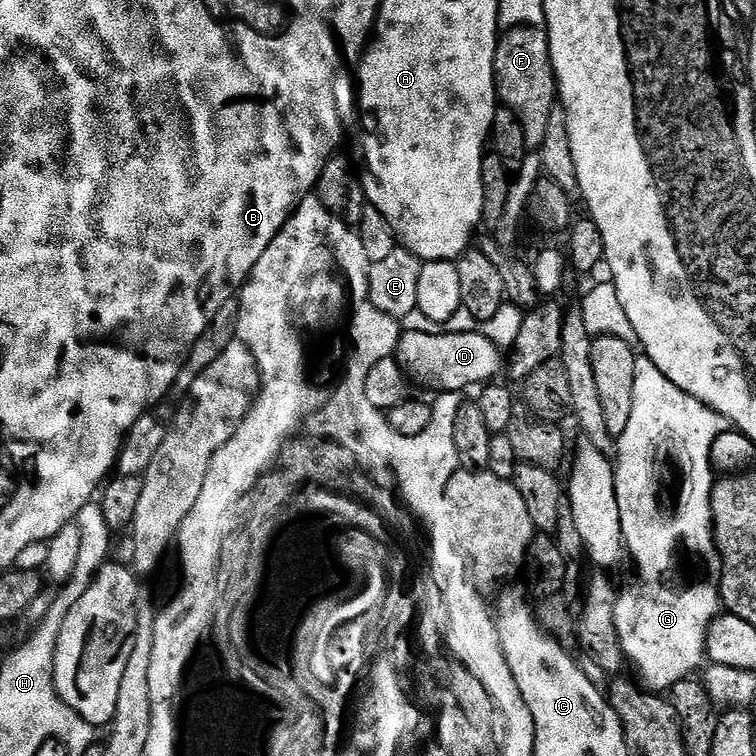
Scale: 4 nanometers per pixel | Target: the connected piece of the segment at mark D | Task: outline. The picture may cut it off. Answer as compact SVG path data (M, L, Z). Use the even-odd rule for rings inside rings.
M432 330L436 332L408 332L405 331L400 337L394 357L404 371L409 381L417 380L428 388L433 388L433 393L459 392L463 393L464 388L471 384L484 386L495 381L496 376L502 372L502 352L490 338L483 335L480 330L474 332L444 332L448 330Z

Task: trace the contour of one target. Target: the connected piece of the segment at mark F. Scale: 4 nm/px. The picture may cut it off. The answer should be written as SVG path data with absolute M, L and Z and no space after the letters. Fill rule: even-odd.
M543 27L509 28L499 37L496 45L496 94L499 103L514 110L518 122L522 122L529 149L543 149L544 139L550 130L550 116L558 106L556 71L552 68L552 45L549 44L548 33Z

